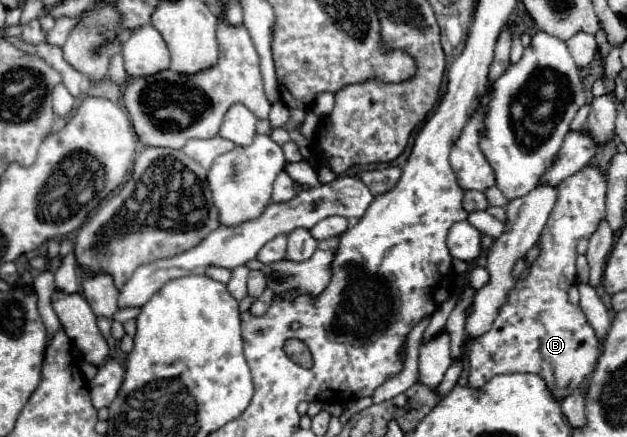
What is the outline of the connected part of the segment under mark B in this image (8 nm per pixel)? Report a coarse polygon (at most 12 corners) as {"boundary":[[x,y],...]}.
{"boundary":[[605,176],[565,178],[539,258],[491,330],[465,344],[471,388],[541,376],[561,402],[601,342],[575,284],[579,238],[605,218]]}

